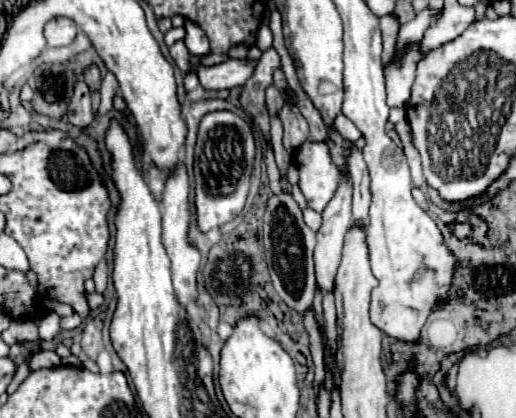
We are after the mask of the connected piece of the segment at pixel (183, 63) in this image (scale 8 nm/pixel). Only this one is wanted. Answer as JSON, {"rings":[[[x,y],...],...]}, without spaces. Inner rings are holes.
{"rings":[[[178,40],[178,42],[174,42],[174,44],[170,46],[170,54],[172,54],[174,62],[178,64],[178,68],[180,68],[182,72],[192,70],[192,66],[190,66],[190,54],[188,54],[188,48],[184,46],[182,40]]]}

